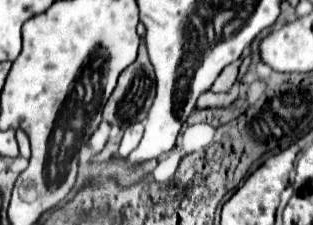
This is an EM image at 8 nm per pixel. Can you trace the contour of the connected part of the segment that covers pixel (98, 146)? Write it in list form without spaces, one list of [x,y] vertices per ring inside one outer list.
[[[101,122],[101,126],[93,132],[93,136],[89,140],[89,146],[91,146],[93,154],[99,154],[103,150],[103,146],[105,146],[105,142],[109,138],[109,130],[111,130],[111,126],[107,122]]]

